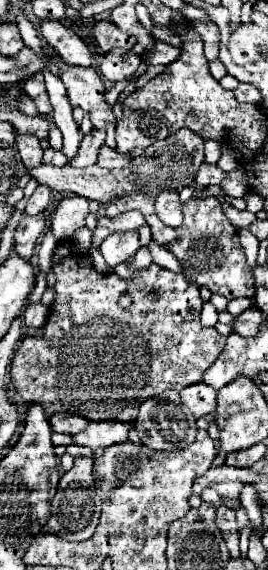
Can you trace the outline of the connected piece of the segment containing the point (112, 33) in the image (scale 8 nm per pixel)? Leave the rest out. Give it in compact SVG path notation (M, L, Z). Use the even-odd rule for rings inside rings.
M102 20L102 22L96 22L94 26L94 36L100 44L100 48L104 52L112 50L112 48L126 48L126 50L132 50L132 46L136 44L136 40L132 36L128 36L126 32L122 32L118 26Z

